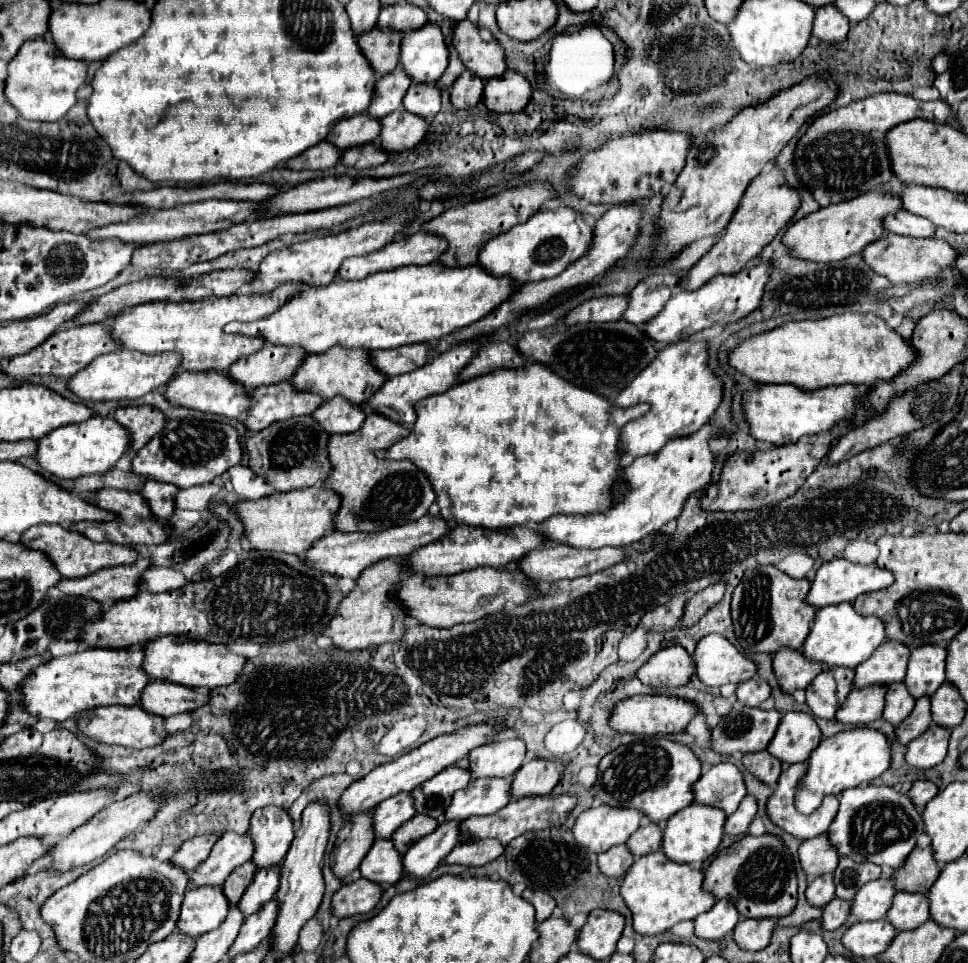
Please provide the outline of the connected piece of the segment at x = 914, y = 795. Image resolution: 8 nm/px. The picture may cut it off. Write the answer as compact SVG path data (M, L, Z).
M916 781L910 791L908 791L908 799L916 805L916 807L926 807L926 803L938 793L938 787L932 781Z

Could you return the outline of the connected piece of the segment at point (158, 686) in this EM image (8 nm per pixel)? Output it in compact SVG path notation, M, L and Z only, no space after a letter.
M166 681L148 683L142 693L140 707L144 707L152 715L170 717L178 713L192 713L194 709L206 705L210 701L208 693L196 693L190 687Z

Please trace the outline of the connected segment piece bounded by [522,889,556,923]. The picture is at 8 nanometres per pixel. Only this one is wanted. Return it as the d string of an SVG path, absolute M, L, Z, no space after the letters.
M524 889L522 897L524 897L528 903L534 905L534 909L536 909L536 921L538 921L538 923L542 923L544 919L548 919L548 917L552 915L554 907L556 907L556 901L554 901L548 893L544 893L544 891Z

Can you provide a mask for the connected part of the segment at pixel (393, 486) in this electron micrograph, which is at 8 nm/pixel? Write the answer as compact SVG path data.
M368 413L364 425L356 433L338 433L330 437L330 463L334 465L326 485L342 495L342 507L334 527L342 531L382 531L406 521L418 521L436 501L430 479L412 461L384 461L376 457L376 449L386 449L404 439L410 431L392 419Z

